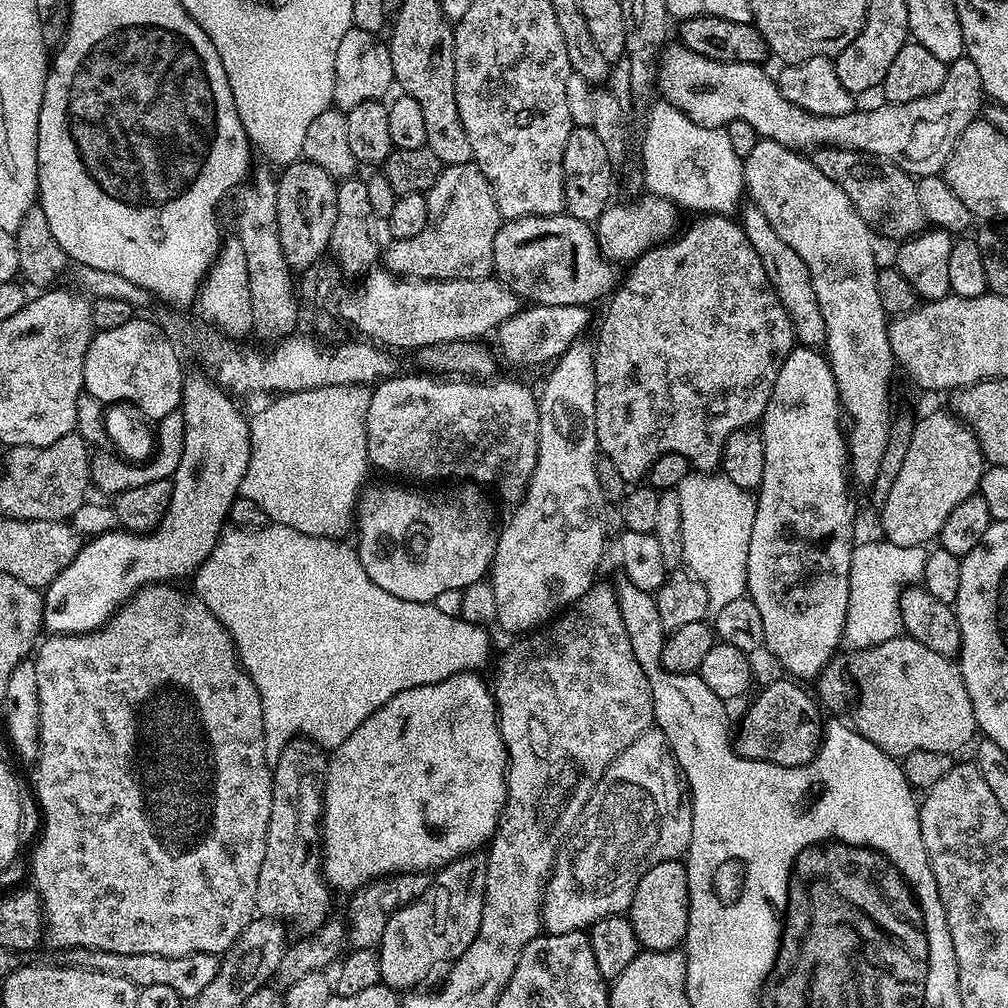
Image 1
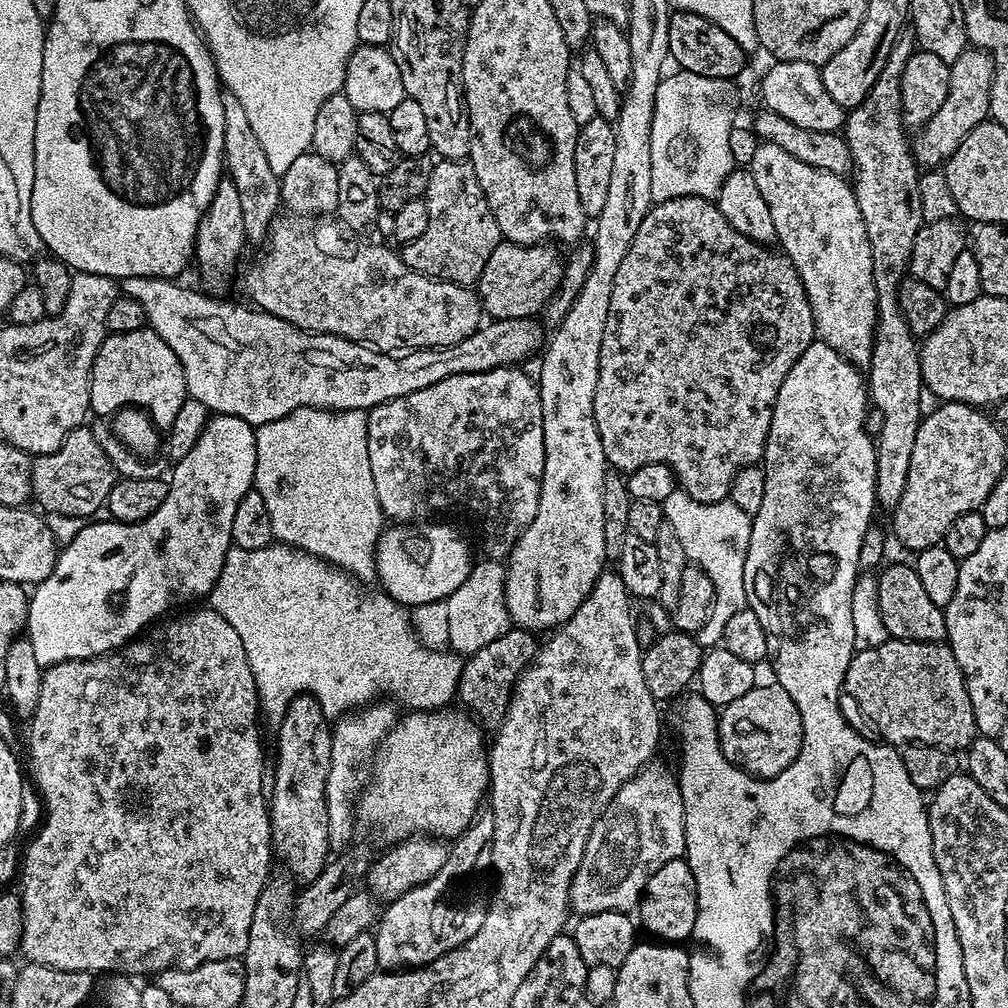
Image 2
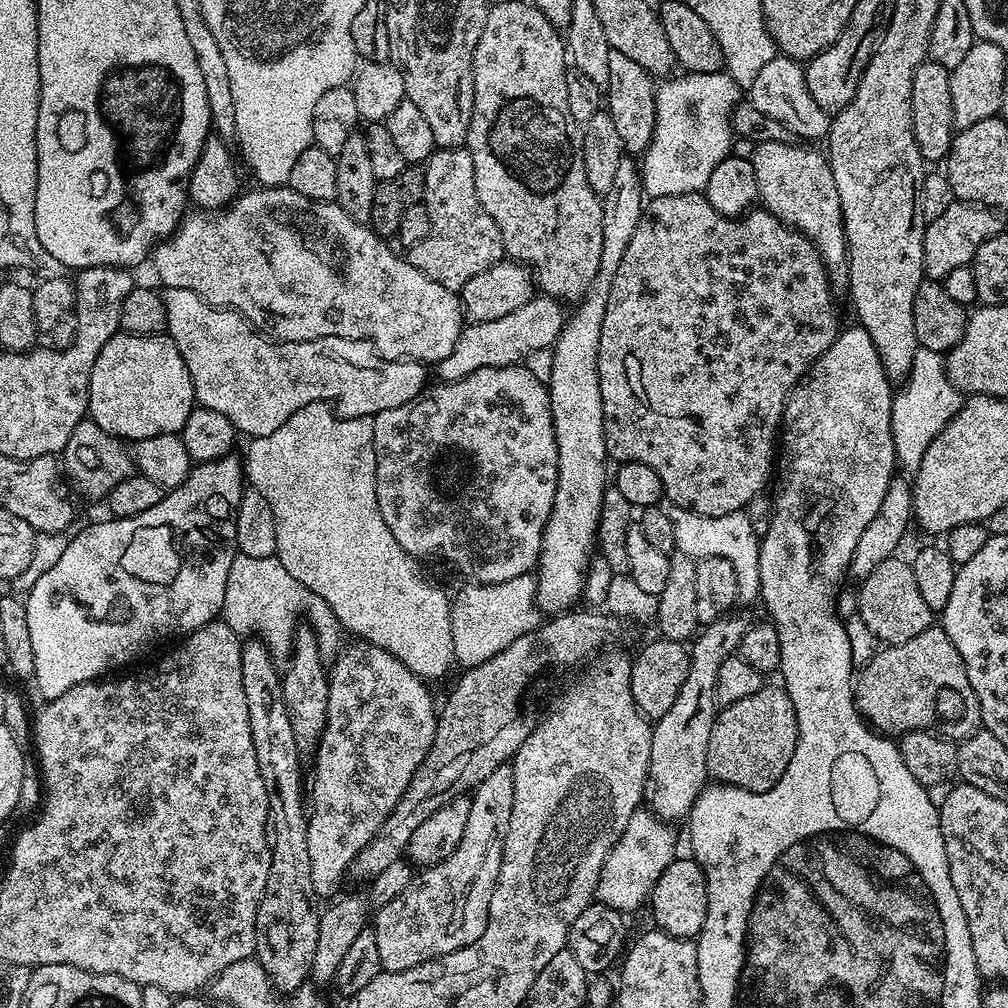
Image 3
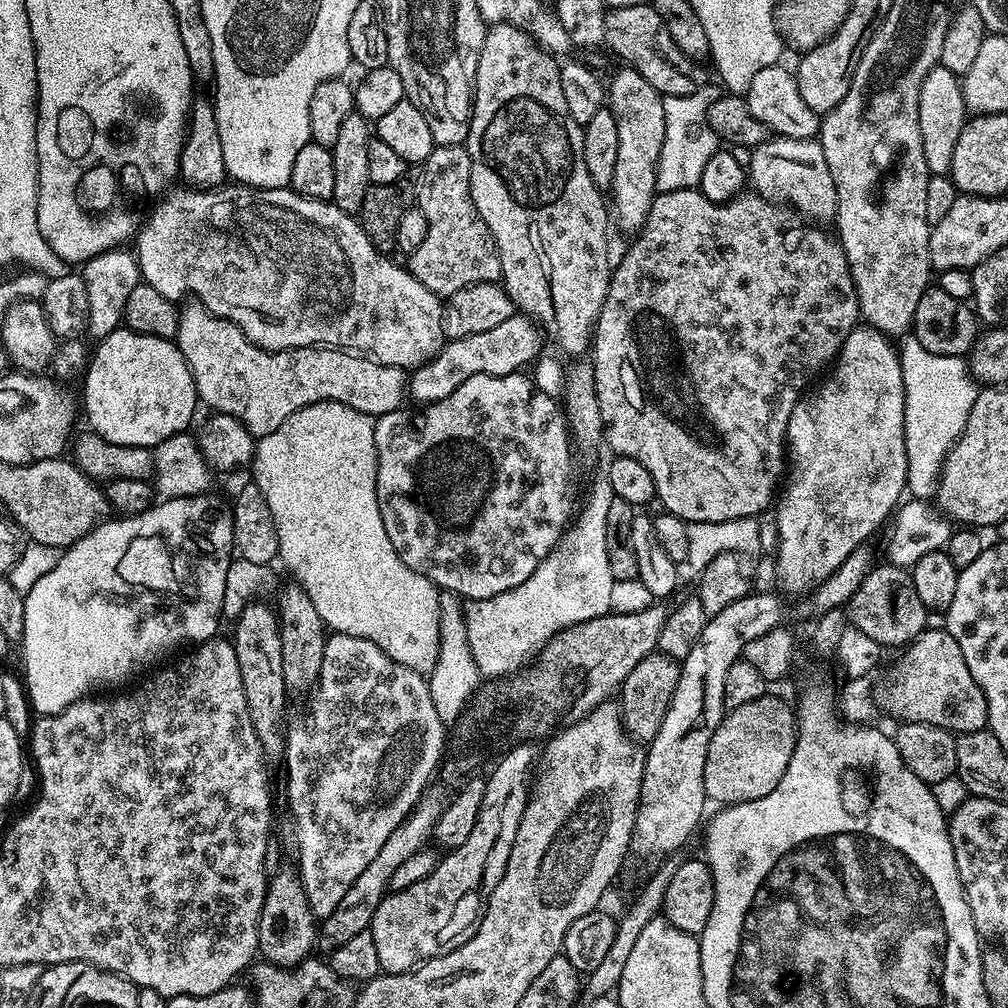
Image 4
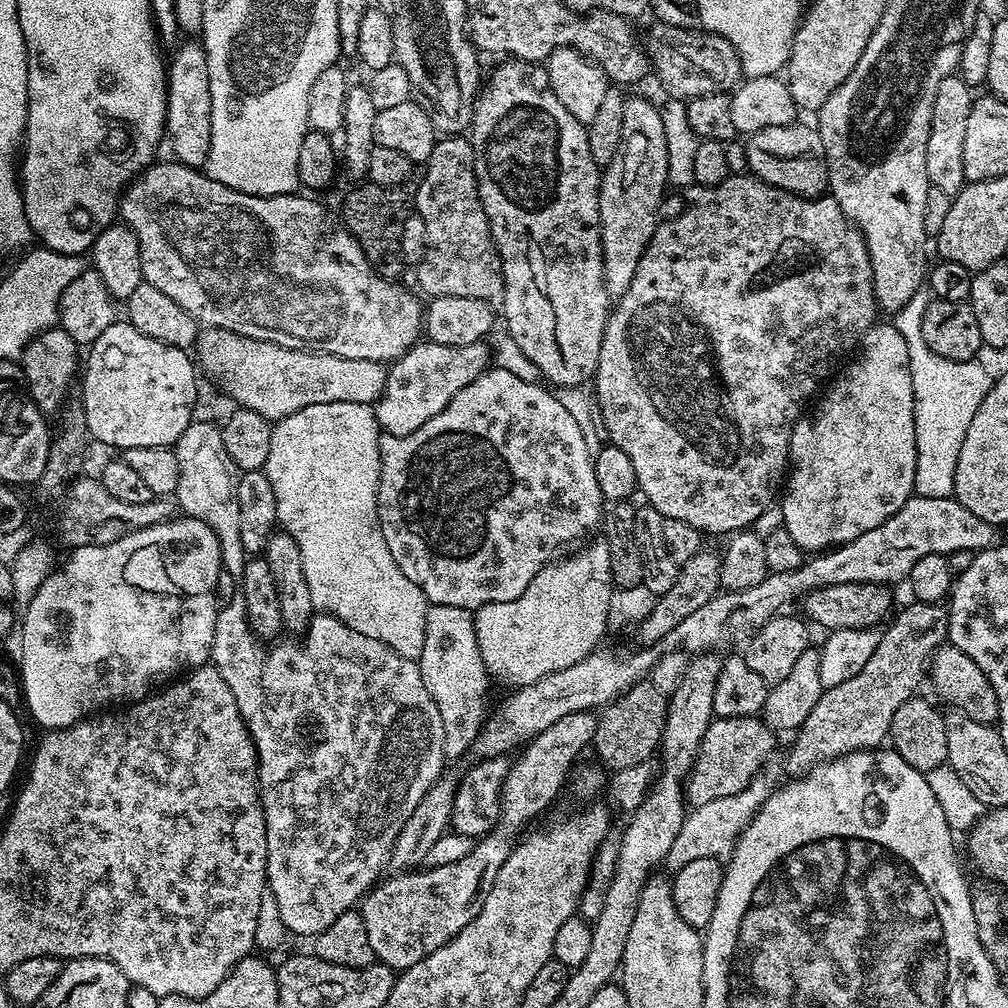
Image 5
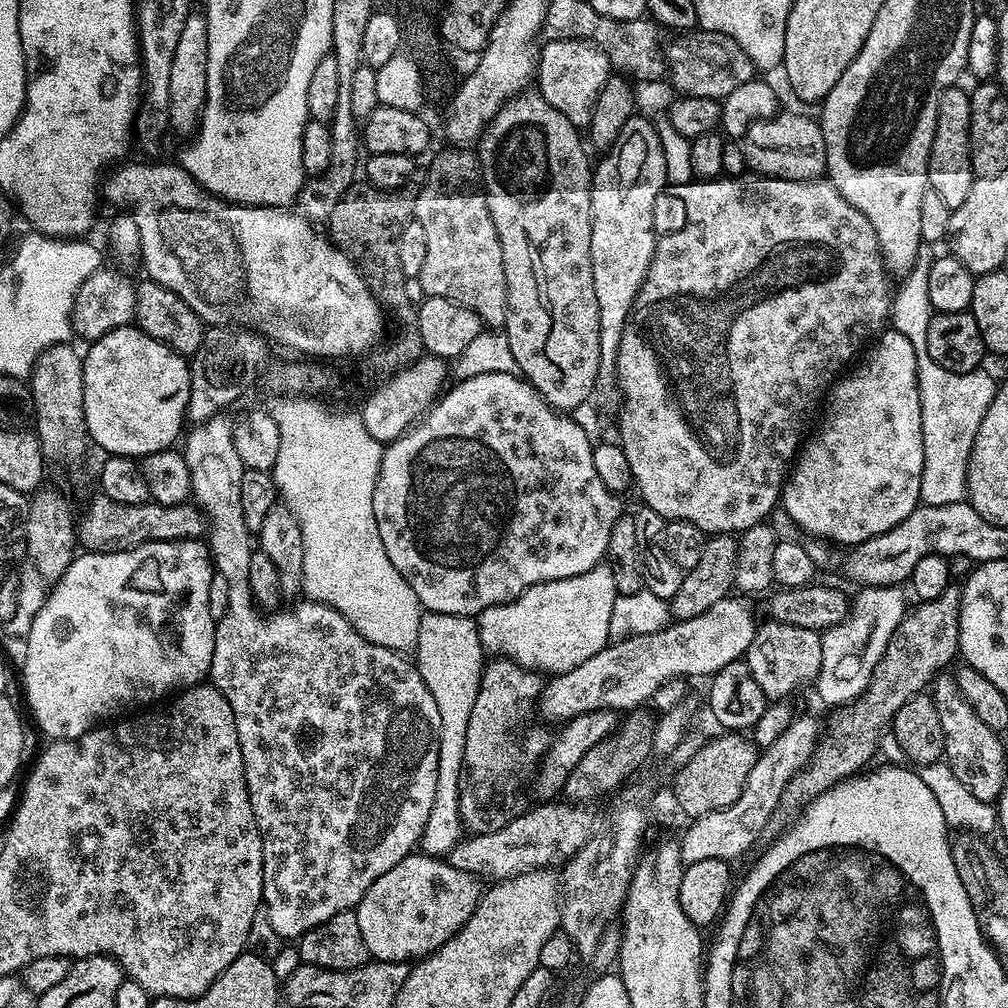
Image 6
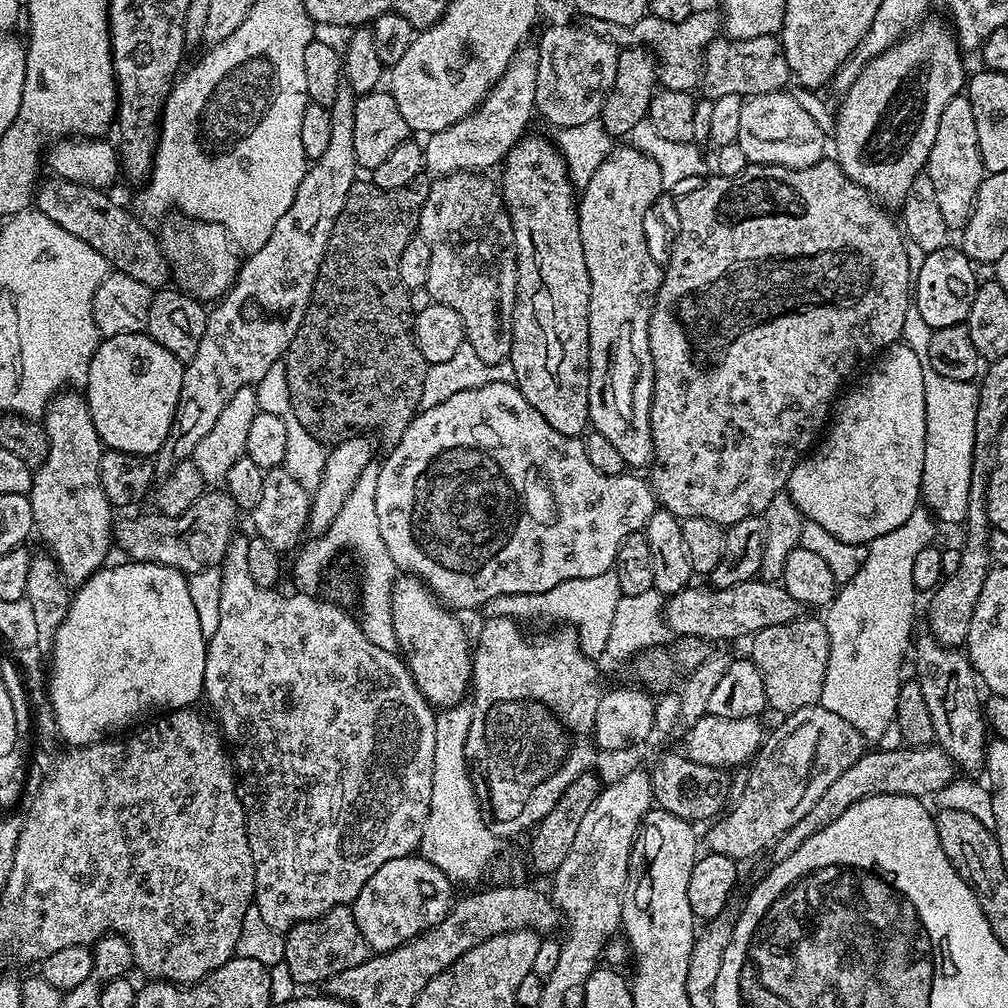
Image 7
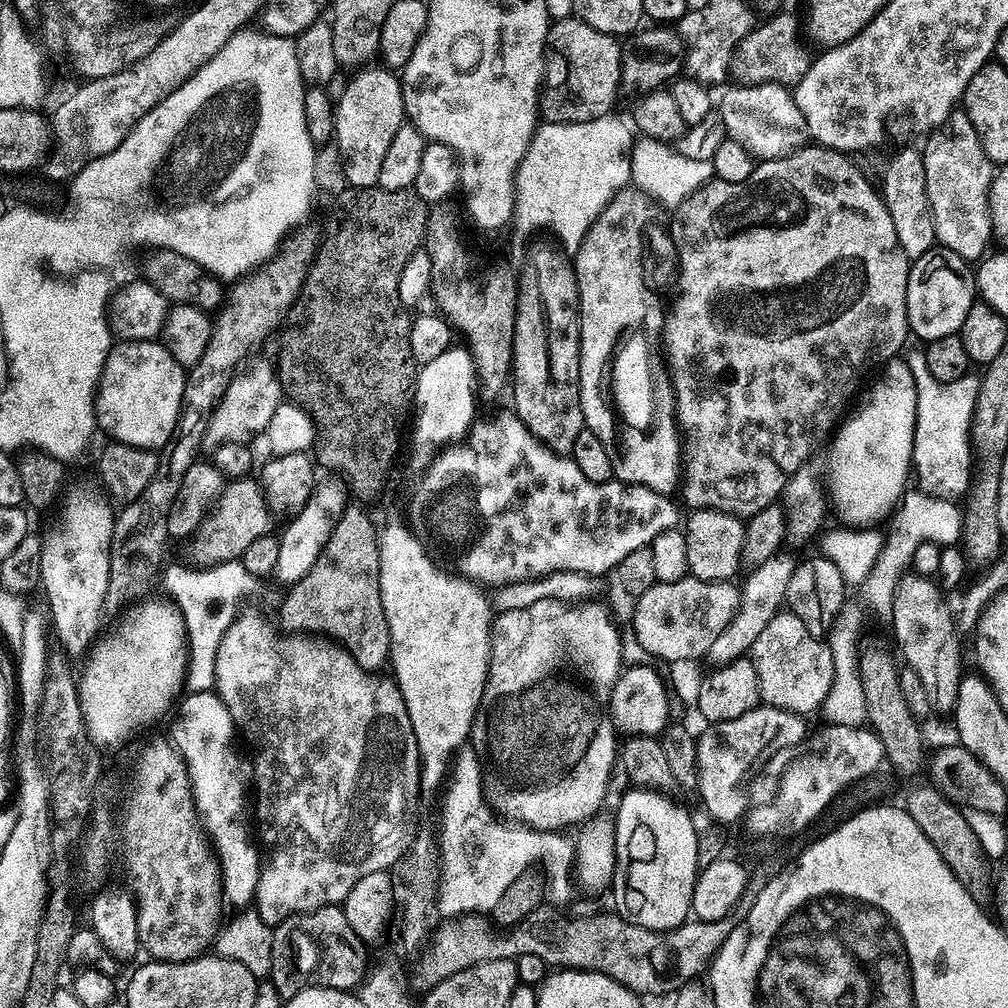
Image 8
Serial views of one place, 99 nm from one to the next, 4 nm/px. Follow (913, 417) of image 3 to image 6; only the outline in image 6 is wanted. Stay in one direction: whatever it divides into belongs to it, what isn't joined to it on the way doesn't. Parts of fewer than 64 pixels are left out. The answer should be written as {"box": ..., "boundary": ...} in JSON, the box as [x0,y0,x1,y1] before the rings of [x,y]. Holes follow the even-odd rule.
{"box":[891,241,998,506],"boundary":[[[921,241],[915,262],[910,271],[899,277],[892,294],[891,327],[898,334],[906,334],[910,338],[910,346],[914,346],[916,355],[916,373],[918,374],[918,390],[922,406],[922,450],[924,451],[924,469],[922,470],[922,486],[920,487],[920,504],[930,506],[950,506],[965,503],[968,495],[968,463],[974,450],[974,438],[978,438],[978,426],[982,426],[982,418],[986,418],[986,410],[990,410],[990,402],[998,387],[997,381],[984,372],[983,367],[976,368],[966,374],[954,374],[950,370],[942,370],[934,358],[930,358],[930,350],[926,350],[926,330],[934,315],[930,302],[930,267],[936,257],[933,245]]]}

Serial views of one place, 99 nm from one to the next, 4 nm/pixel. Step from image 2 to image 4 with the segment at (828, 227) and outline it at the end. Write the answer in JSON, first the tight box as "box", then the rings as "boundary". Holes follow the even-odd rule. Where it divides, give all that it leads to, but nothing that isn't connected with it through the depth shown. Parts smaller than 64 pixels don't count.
{"box":[746,138,836,222],"boundary":[[[769,138],[752,149],[752,161],[746,172],[751,187],[767,200],[783,202],[818,222],[831,221],[836,215],[834,178],[830,178],[830,166],[826,166],[826,154],[822,154],[819,139]]]}

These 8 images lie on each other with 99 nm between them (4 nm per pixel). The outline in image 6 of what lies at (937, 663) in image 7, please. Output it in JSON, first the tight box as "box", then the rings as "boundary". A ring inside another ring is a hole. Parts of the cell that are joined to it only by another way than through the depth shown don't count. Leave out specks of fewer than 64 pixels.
{"box":[931,675,1006,802],"boundary":[[[937,675],[932,681],[931,698],[934,702],[934,710],[938,710],[938,719],[942,722],[942,734],[944,735],[943,759],[954,770],[954,775],[961,780],[962,786],[974,794],[974,798],[982,798],[989,802],[1000,799],[1000,792],[1006,787],[1004,780],[1004,744],[1001,737],[966,702],[966,698],[960,693],[960,681],[955,675]]]}

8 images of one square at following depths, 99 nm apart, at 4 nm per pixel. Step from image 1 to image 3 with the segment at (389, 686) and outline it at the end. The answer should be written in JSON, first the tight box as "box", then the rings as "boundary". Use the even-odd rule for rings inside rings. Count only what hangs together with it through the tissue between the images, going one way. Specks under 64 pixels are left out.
{"box":[222,555,342,658],"boundary":[[[237,555],[236,561],[230,566],[230,578],[226,578],[226,598],[222,613],[225,624],[230,625],[238,634],[255,634],[269,645],[281,644],[284,650],[288,650],[291,649],[296,634],[298,627],[296,619],[299,618],[300,612],[308,612],[307,623],[316,632],[316,642],[321,653],[328,658],[335,657],[342,648],[342,643],[340,644],[342,627],[334,610],[330,610],[330,606],[326,606],[326,602],[322,602],[317,596],[314,596],[305,584],[300,584],[298,578],[291,576],[290,570],[286,570],[286,566],[282,566],[282,562],[275,556],[250,558],[249,556]]]}

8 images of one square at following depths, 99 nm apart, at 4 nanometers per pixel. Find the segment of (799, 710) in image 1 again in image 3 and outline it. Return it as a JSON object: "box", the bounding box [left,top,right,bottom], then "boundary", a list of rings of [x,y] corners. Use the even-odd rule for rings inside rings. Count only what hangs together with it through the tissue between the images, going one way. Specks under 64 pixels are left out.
{"box":[706,686,798,792],"boundary":[[[780,686],[760,688],[758,694],[749,694],[747,698],[742,698],[742,702],[719,709],[706,750],[708,775],[713,781],[745,788],[747,792],[770,790],[780,781],[782,774],[786,774],[786,766],[790,766],[790,758],[794,758],[797,738],[798,722],[794,714],[794,702],[790,702],[788,693]]]}

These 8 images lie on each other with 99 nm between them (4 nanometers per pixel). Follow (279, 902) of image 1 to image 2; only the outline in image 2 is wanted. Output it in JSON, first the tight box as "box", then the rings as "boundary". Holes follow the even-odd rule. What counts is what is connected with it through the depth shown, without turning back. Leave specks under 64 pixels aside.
{"box":[270,696,332,882],"boundary":[[[296,696],[278,722],[276,773],[270,776],[270,819],[272,850],[300,882],[310,882],[329,863],[330,826],[326,782],[332,765],[332,734],[329,717],[313,696]]]}

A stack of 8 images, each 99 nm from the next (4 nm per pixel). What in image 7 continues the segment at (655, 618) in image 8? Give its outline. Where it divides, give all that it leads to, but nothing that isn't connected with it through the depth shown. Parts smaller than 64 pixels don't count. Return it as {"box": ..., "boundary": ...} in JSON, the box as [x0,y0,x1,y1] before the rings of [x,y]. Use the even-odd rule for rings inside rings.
{"box":[663,578,802,642],"boundary":[[[759,578],[729,588],[689,586],[671,593],[663,605],[663,619],[671,631],[673,628],[677,632],[677,637],[705,642],[732,640],[735,636],[748,638],[770,626],[782,626],[791,620],[799,620],[801,616],[802,606],[798,598],[792,597],[779,583]]]}

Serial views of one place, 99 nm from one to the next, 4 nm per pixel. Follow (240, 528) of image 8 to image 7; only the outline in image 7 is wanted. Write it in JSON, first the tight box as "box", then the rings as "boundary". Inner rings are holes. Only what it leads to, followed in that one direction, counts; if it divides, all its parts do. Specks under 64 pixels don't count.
{"box":[115,490,238,574],"boundary":[[[205,490],[198,502],[180,516],[161,516],[155,510],[149,512],[149,516],[128,514],[125,520],[115,521],[115,547],[120,547],[129,561],[170,566],[185,574],[201,572],[223,564],[226,550],[238,532],[237,506],[224,490]]]}

